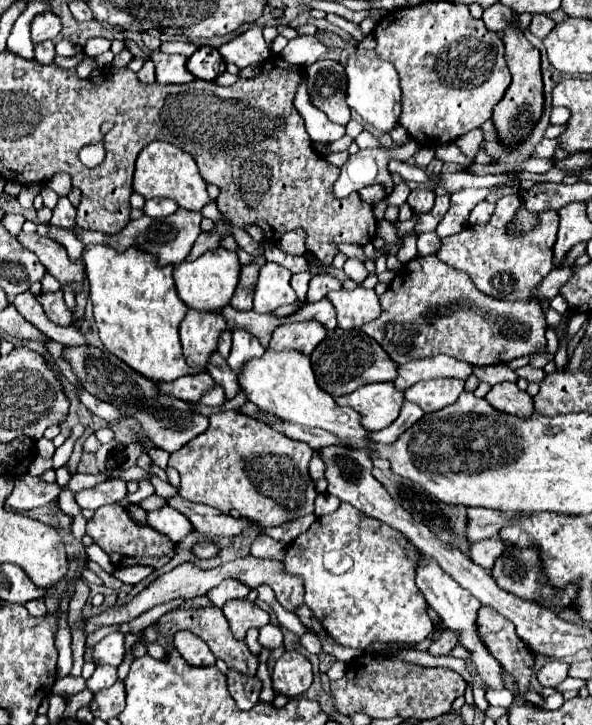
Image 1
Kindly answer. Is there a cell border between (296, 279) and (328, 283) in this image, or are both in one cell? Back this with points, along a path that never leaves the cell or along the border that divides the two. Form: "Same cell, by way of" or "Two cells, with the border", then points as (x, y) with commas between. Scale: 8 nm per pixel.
Two cells, with the border (305, 301), (305, 296), (307, 295), (307, 290), (309, 289), (309, 284), (312, 276)

